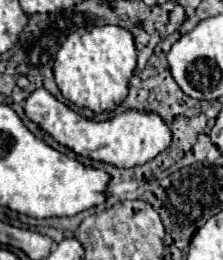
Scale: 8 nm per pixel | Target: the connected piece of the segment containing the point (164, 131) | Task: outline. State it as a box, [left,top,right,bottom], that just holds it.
[23,88,171,168]

